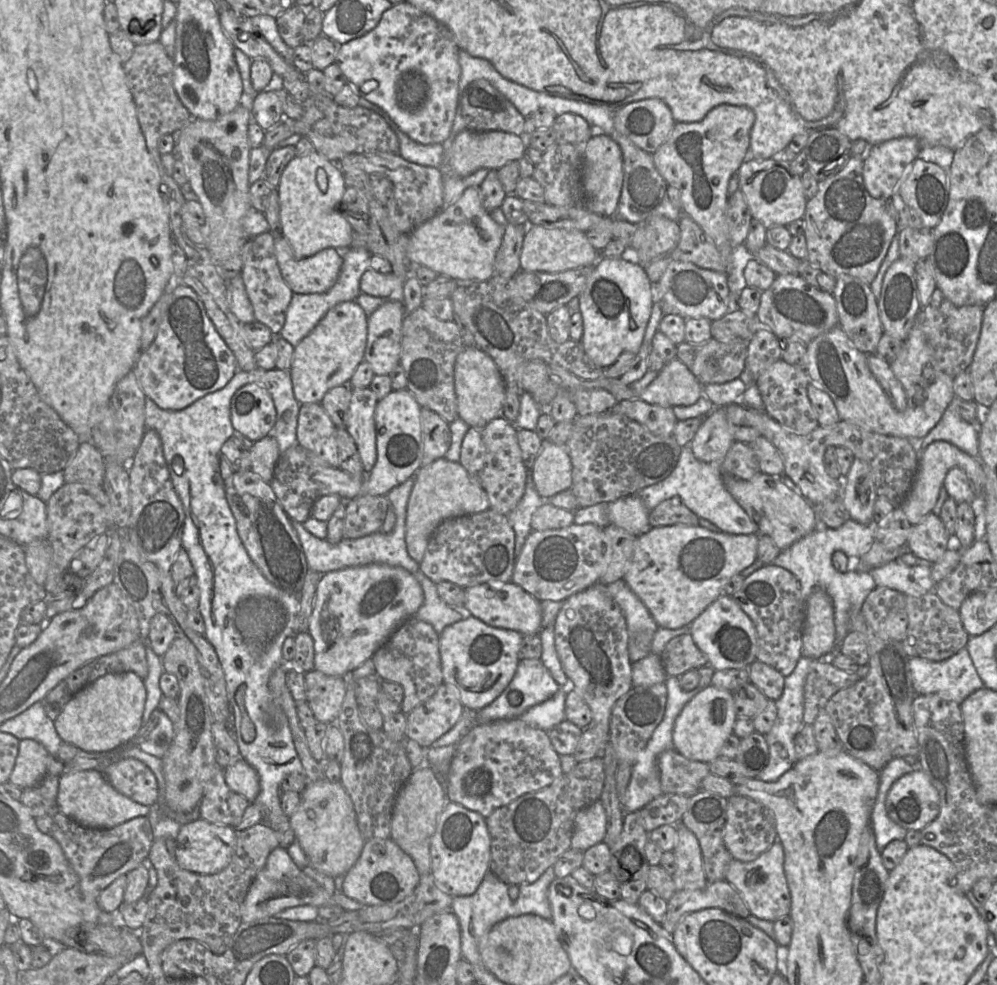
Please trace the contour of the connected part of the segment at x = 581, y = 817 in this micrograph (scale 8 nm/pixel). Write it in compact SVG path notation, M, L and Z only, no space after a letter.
M601 801L580 810L574 821L571 848L586 851L603 842L606 834L606 812Z

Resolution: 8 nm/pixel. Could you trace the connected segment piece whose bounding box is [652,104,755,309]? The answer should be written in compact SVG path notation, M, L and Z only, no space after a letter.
M721 104L713 108L706 117L699 122L676 122L667 140L652 154L654 165L668 185L674 186L680 192L682 213L689 215L705 232L707 237L718 249L726 266L725 273L728 276L728 287L731 293L731 309L736 307L736 301L743 288L747 285L741 283L735 277L732 252L733 247L728 238L728 226L726 222L726 207L728 202L728 185L730 178L737 174L741 164L746 160L754 159L749 152L750 132L755 121L753 110L746 106Z

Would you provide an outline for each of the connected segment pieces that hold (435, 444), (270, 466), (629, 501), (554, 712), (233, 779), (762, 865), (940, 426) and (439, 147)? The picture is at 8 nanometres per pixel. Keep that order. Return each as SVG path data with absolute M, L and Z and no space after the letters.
M421 407L423 453L421 466L427 466L445 456L451 445L450 423L436 412Z
M272 435L255 441L250 448L251 468L265 482L270 483L277 460L280 457L280 450L276 439Z
M638 494L619 498L608 503L610 524L616 525L638 537L652 528L649 512Z
M560 688L552 697L523 713L520 720L531 727L548 731L565 719L567 688Z
M243 758L224 768L224 779L232 791L242 795L250 803L257 798L260 791L258 773Z
M780 841L751 862L732 859L725 875L728 881L742 896L751 915L762 920L775 922L791 911L791 894L784 872L784 849Z
M947 408L939 422L922 440L914 440L914 450L919 461L919 454L929 444L943 440L977 458L979 457L978 437L978 426L973 426L971 423L963 420L955 410Z
M360 97L359 106L367 108L380 116L382 116L391 129L395 132L399 140L399 154L402 158L409 162L413 162L422 166L438 168L443 156L443 145L440 143L423 145L415 142L407 136L390 116L379 106Z

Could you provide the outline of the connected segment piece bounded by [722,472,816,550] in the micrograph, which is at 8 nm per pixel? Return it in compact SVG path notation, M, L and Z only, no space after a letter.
M722 472L726 490L746 511L758 526L759 533L770 536L780 550L791 546L797 540L815 530L816 510L798 491L791 490L783 483L783 475L769 475L759 472L749 480Z

